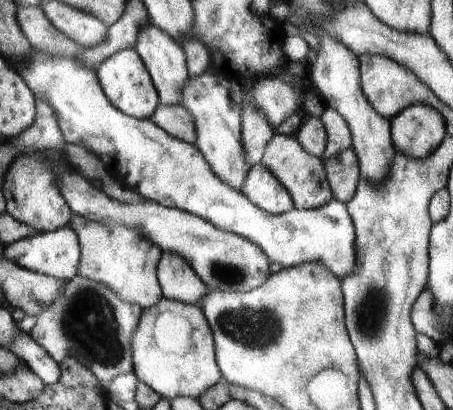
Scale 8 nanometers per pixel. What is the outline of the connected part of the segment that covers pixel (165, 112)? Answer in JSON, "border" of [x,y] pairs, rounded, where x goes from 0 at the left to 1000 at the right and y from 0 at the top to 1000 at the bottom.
{"border":[[[355,254],[338,295],[369,317],[382,334],[424,349],[424,354],[437,351],[433,290],[406,261],[406,254],[380,259]]]}

